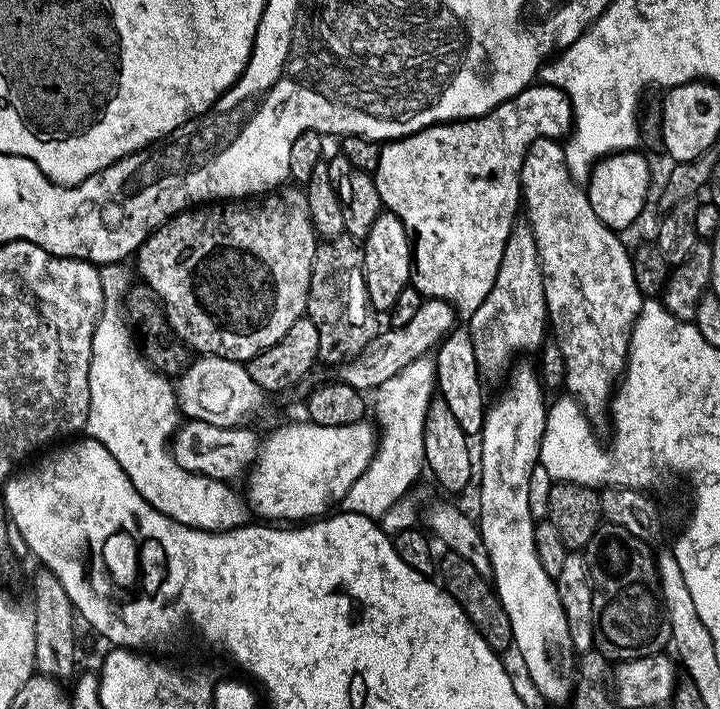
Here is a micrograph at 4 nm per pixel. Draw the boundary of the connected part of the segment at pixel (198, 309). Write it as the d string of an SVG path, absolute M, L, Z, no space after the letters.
M281 186L275 188L273 192L265 192L263 196L255 198L245 198L242 200L225 200L223 202L209 202L199 206L193 206L179 212L177 216L168 219L161 228L156 228L140 251L135 253L136 268L140 271L139 279L154 290L154 294L164 305L164 313L168 315L170 326L178 334L178 338L188 345L193 353L205 356L217 356L227 360L239 360L247 362L254 359L262 350L274 346L307 313L308 291L310 290L310 274L312 273L312 263L316 253L318 237L312 219L310 218L310 206L306 202L306 191L300 186Z

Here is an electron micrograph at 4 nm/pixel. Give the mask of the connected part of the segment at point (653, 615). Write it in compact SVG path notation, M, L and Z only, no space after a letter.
M604 522L586 549L596 615L594 648L612 662L663 653L672 638L668 615L660 600L656 558L653 549L648 547L649 541L639 540L630 530Z

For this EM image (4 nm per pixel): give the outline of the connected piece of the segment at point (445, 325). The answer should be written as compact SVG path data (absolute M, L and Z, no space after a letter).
M425 299L424 305L414 314L414 319L401 328L389 327L388 332L381 331L365 348L339 365L339 383L354 386L359 392L371 393L382 386L388 378L393 378L404 366L420 356L427 356L440 344L441 340L453 330L458 313L445 300Z

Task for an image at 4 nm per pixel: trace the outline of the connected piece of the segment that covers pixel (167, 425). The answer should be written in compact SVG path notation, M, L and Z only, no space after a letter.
M102 275L102 290L104 291L104 308L94 330L92 339L92 357L90 358L90 410L86 432L91 439L102 442L110 454L126 470L126 478L134 482L134 490L170 519L184 524L184 492L180 492L180 484L184 484L184 470L172 457L170 441L176 434L176 429L182 420L182 413L176 406L176 389L173 381L161 372L148 365L139 347L134 343L134 332L130 327L125 313L122 311L122 301L128 289L134 283L133 277Z

